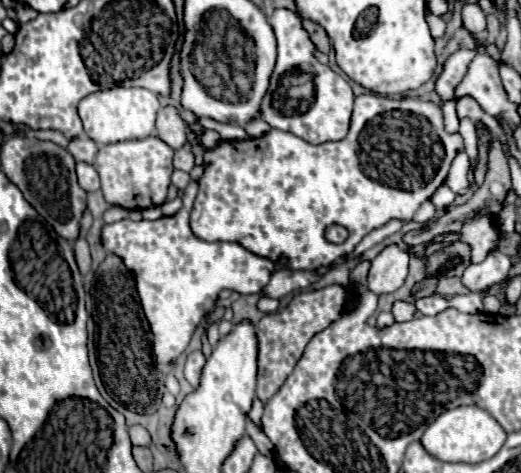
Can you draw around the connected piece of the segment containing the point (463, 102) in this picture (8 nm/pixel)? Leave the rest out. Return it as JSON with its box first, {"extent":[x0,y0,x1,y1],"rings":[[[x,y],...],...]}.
{"extent":[458,97,504,139],"rings":[[[460,97],[458,99],[458,117],[462,119],[462,117],[470,117],[472,121],[482,121],[488,129],[492,129],[500,139],[504,139],[504,131],[500,129],[500,125],[496,123],[496,119],[494,117],[490,117],[478,103],[476,103],[476,99],[472,99],[472,97]]]}

